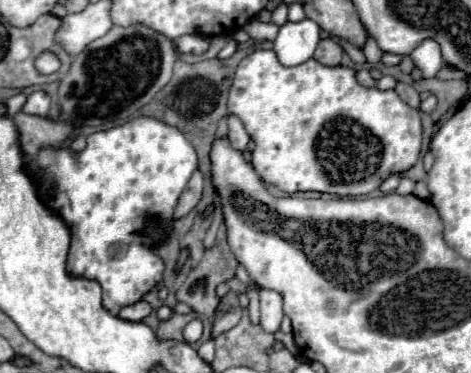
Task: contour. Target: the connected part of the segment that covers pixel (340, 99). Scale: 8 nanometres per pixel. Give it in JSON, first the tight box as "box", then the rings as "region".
{"box":[227,50,421,196],"region":[[[255,50],[237,66],[227,108],[229,114],[235,114],[245,124],[245,130],[255,142],[251,164],[257,174],[287,194],[317,190],[337,196],[363,196],[379,188],[389,174],[409,170],[421,152],[419,110],[407,106],[395,90],[381,92],[361,86],[351,68],[329,68],[313,58],[287,68],[277,60],[273,50]]]}

